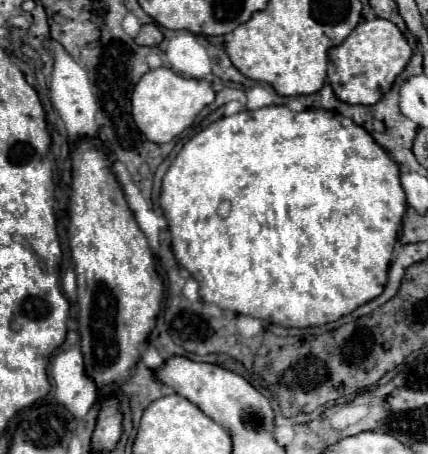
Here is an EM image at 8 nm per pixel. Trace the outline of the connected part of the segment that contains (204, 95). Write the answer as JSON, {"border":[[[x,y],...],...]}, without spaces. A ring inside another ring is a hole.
{"border":[[[156,68],[148,70],[140,82],[134,88],[132,94],[132,118],[140,132],[156,144],[170,142],[174,136],[178,136],[184,128],[188,128],[196,114],[214,102],[214,90],[212,84],[206,80],[194,80],[194,78],[182,78],[174,74],[170,68]]]}

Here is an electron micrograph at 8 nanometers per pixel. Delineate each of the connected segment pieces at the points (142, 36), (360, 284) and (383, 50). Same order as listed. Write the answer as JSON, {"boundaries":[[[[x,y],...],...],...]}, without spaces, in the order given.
{"boundaries":[[[[146,24],[146,26],[142,26],[140,34],[134,40],[140,46],[158,46],[164,40],[164,36],[162,36],[162,30],[158,28],[158,24]]],[[[266,106],[260,110],[242,110],[232,116],[224,116],[212,122],[206,130],[196,134],[184,144],[174,162],[170,164],[160,192],[160,206],[168,220],[172,234],[172,250],[182,268],[186,268],[200,282],[200,298],[206,304],[216,304],[222,310],[236,314],[248,314],[272,324],[290,328],[324,326],[338,318],[352,314],[358,306],[374,300],[384,292],[388,280],[388,266],[392,260],[398,228],[406,212],[406,194],[400,186],[400,172],[396,162],[382,150],[374,138],[350,118],[336,114],[334,110],[304,110],[292,112],[288,106]]],[[[384,18],[362,20],[350,36],[328,54],[328,80],[334,94],[348,104],[376,104],[404,72],[412,58],[412,48],[396,24]]]]}

